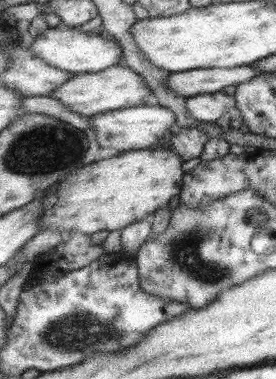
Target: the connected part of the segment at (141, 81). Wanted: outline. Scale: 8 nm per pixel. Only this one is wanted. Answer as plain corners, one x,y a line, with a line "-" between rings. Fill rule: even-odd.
121,63
96,73
75,74
53,92
53,98
71,106
79,114
95,116
109,111
153,103
154,91
145,76

